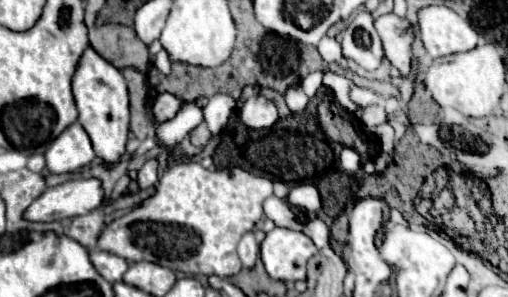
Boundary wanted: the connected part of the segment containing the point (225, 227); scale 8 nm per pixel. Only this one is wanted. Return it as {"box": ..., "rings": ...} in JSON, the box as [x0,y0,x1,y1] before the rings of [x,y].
{"box":[98,163,272,277],"rings":[[[180,163],[172,165],[158,181],[156,193],[144,199],[138,207],[126,215],[104,225],[98,237],[98,249],[124,257],[126,261],[152,261],[186,275],[220,275],[232,277],[242,269],[242,263],[236,253],[238,239],[256,227],[262,219],[262,203],[272,195],[272,181],[256,177],[240,167],[208,171],[200,163]]]}

